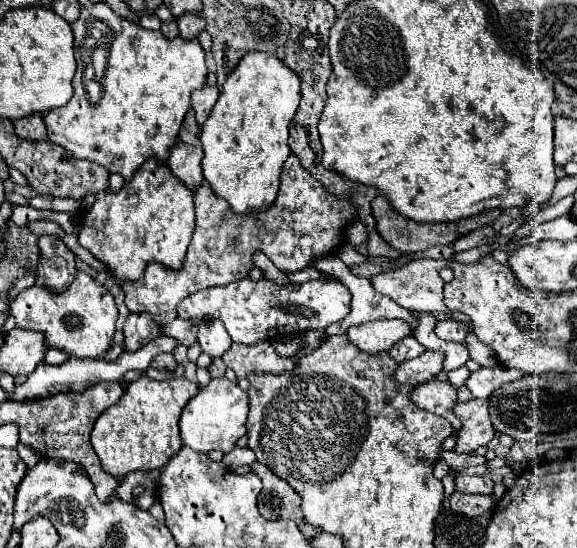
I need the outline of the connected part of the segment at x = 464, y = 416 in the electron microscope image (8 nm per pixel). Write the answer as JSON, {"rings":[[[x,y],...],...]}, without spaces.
{"rings":[[[472,398],[468,402],[456,402],[454,414],[462,422],[456,436],[456,446],[452,448],[456,454],[472,454],[492,440],[494,428],[490,424],[486,400]]]}

